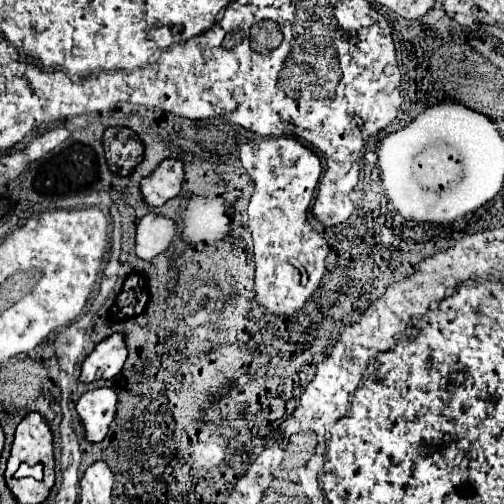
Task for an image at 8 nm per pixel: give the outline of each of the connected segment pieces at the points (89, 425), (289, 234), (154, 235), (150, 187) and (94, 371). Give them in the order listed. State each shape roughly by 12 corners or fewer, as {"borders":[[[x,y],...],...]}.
{"borders":[[[86,392],[76,412],[88,442],[104,440],[116,416],[116,392]],[[254,138],[248,228],[256,302],[292,316],[320,286],[310,222],[320,158]],[[146,214],[136,224],[134,254],[150,260],[176,236],[176,222]],[[180,160],[160,162],[140,180],[142,200],[162,206],[178,196],[184,170]],[[124,336],[102,340],[84,358],[78,382],[108,380],[122,370]]]}

